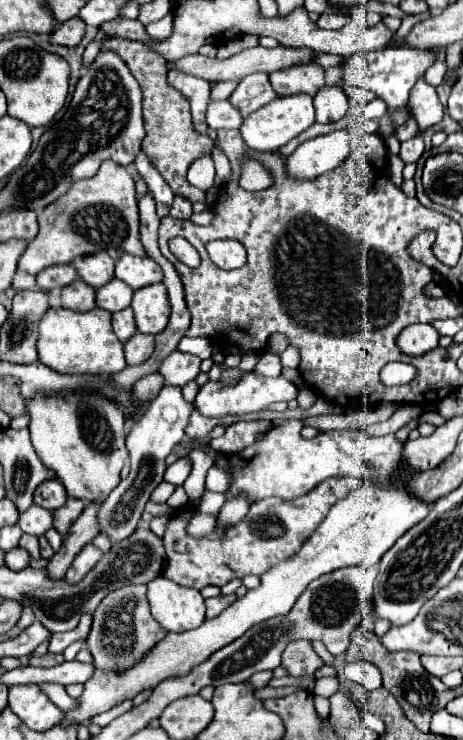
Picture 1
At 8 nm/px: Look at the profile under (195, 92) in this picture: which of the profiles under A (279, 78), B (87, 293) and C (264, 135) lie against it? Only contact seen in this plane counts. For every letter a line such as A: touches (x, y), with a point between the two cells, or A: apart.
A: apart
B: apart
C: apart

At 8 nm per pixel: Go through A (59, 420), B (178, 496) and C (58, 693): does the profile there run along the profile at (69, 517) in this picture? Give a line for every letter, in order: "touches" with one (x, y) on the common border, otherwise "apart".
A: touches (77, 499)
B: apart
C: apart

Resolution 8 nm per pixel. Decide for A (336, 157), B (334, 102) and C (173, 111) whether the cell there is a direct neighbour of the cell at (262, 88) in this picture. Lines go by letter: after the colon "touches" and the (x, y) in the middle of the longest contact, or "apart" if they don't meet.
A: apart
B: apart
C: apart

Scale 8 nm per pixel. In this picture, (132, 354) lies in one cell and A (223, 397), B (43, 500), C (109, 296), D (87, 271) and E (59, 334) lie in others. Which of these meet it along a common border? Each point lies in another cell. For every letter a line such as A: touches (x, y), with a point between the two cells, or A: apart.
A: apart
B: apart
C: apart
D: apart
E: touches (124, 354)

